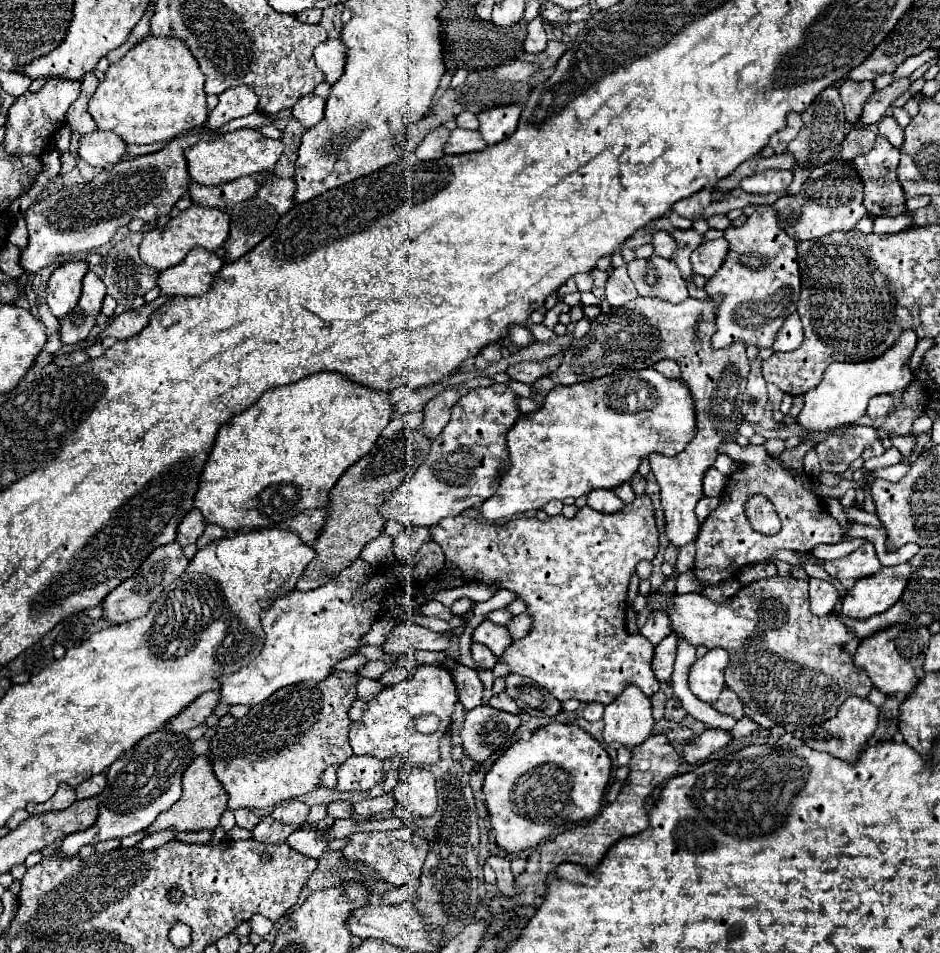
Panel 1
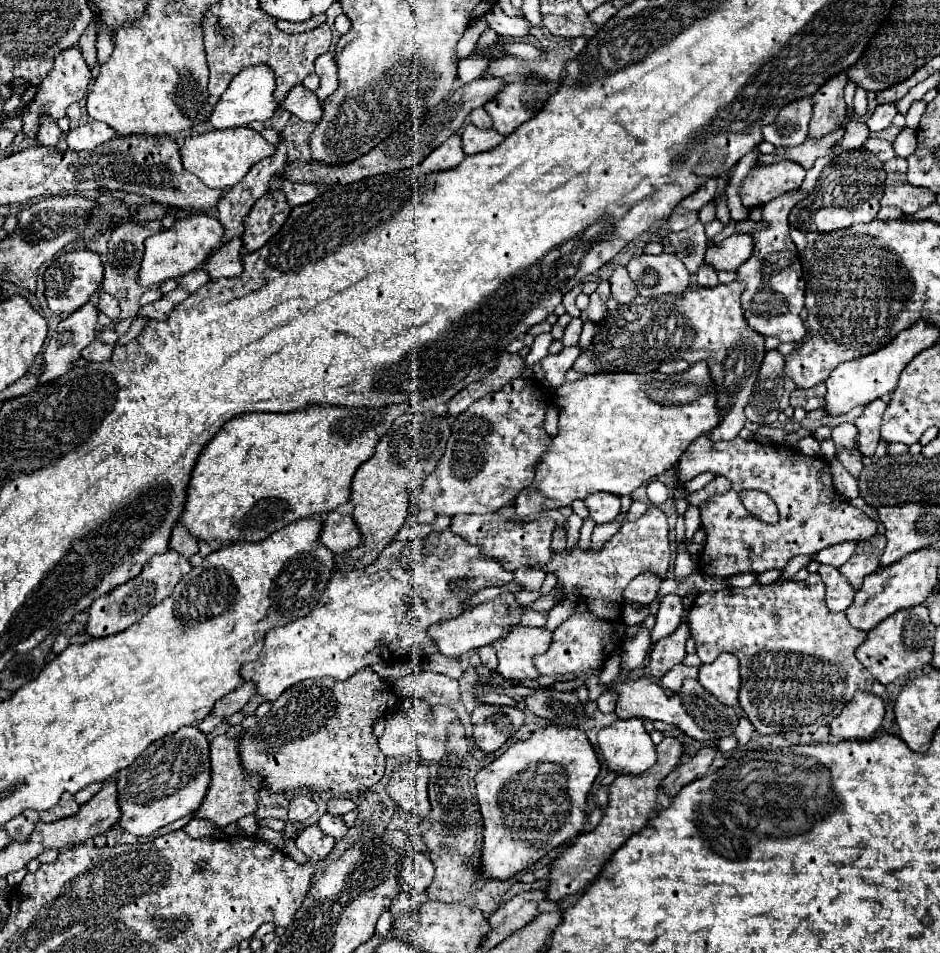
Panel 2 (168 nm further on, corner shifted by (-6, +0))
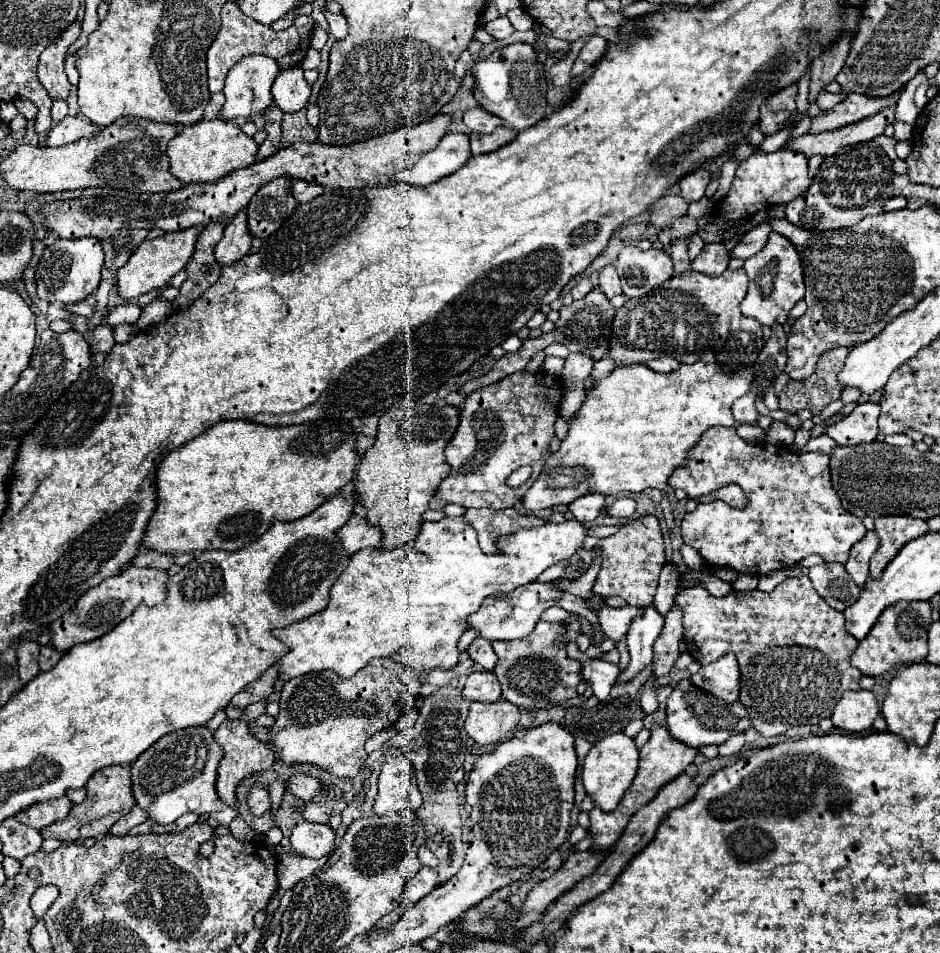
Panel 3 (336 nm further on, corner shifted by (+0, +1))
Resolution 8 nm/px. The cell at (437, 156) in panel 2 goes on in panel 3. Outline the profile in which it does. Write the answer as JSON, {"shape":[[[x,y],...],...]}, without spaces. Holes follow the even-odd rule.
{"shape":[[[446,133],[440,139],[440,143],[438,143],[438,147],[434,151],[428,151],[412,169],[398,173],[390,183],[402,181],[402,183],[410,183],[410,185],[430,185],[430,183],[440,181],[442,177],[452,175],[454,171],[458,171],[470,157],[472,157],[472,153],[470,153],[470,137],[466,133]]]}

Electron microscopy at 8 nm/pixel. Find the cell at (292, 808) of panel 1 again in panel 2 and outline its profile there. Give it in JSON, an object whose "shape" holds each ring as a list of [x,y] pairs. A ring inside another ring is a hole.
{"shape":[[[297,796],[290,800],[290,810],[288,810],[288,824],[302,822],[310,818],[318,810],[317,804],[307,796]]]}

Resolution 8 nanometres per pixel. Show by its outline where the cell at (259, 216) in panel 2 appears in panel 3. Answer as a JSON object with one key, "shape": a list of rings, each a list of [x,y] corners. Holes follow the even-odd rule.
{"shape":[[[276,177],[252,197],[248,203],[248,227],[254,237],[268,237],[296,211],[298,203],[292,195],[292,179]]]}

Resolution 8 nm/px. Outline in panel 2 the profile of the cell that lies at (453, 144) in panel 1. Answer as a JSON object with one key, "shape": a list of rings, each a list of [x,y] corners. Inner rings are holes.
{"shape":[[[468,124],[462,132],[462,146],[464,146],[464,154],[478,154],[478,152],[486,152],[496,148],[500,142],[504,140],[502,134],[498,134],[496,130],[480,130],[474,128],[472,124]]]}

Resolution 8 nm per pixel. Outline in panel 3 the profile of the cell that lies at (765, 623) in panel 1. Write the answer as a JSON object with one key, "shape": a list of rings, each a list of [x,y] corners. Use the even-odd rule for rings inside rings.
{"shape":[[[806,575],[786,579],[770,593],[730,591],[722,599],[710,595],[704,587],[690,587],[676,595],[676,603],[684,613],[684,643],[698,663],[708,665],[726,651],[734,651],[742,673],[740,701],[746,705],[752,725],[764,737],[784,735],[796,725],[818,725],[824,717],[832,715],[844,691],[860,689],[858,681],[862,673],[850,665],[858,641],[846,633],[844,615],[816,593]]]}

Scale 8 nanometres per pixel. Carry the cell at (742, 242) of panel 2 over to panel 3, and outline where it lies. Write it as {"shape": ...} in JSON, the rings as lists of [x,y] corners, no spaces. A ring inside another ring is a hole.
{"shape":[[[762,223],[762,225],[758,225],[758,227],[750,229],[750,231],[742,237],[742,241],[734,247],[732,255],[734,255],[734,257],[740,257],[740,259],[748,259],[748,257],[756,255],[756,253],[768,243],[768,235],[770,235],[770,233],[772,233],[772,227],[768,227],[768,223]]]}

